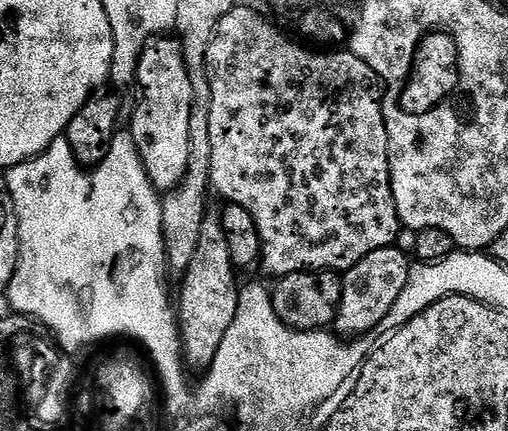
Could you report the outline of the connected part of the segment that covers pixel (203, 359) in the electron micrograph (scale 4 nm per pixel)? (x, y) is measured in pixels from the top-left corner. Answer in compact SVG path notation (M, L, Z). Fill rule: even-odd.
M203 238L199 242L199 250L180 277L181 293L176 293L177 326L181 330L181 355L185 358L185 367L190 373L204 374L208 372L211 362L215 362L215 354L219 354L219 346L223 346L223 334L231 326L239 307L239 284L233 281L234 269L209 268L209 260L222 258L220 247L209 248L209 240Z

